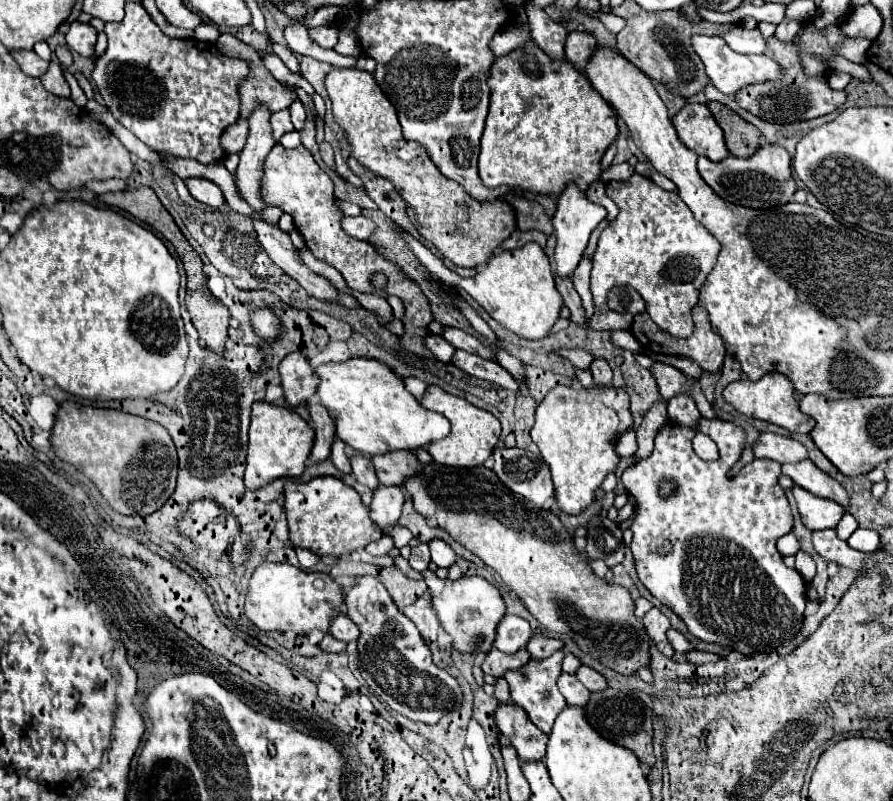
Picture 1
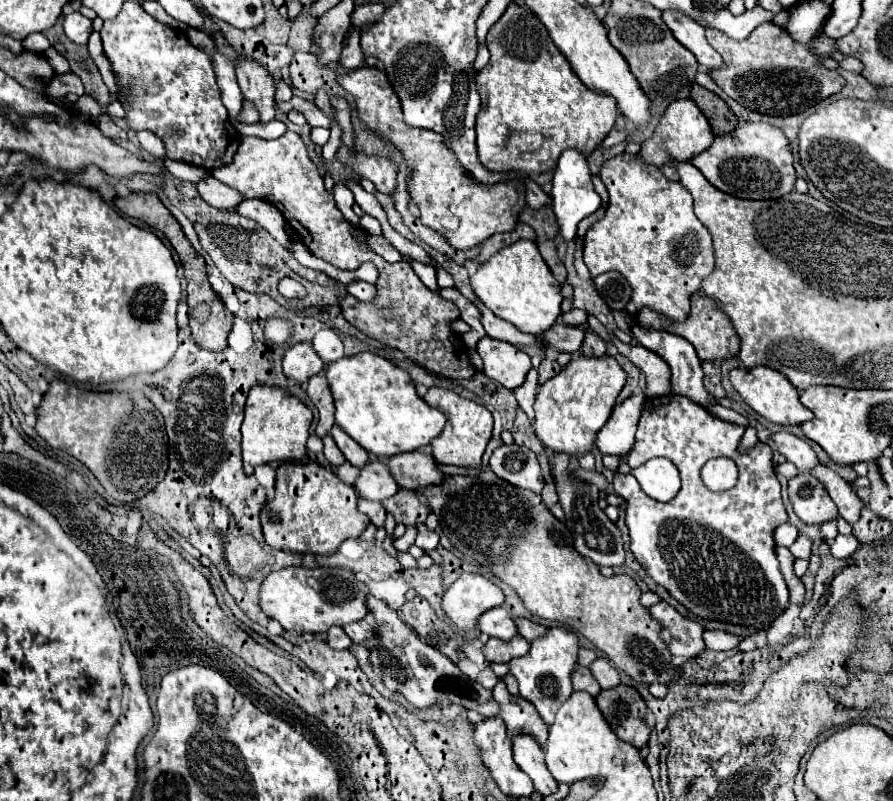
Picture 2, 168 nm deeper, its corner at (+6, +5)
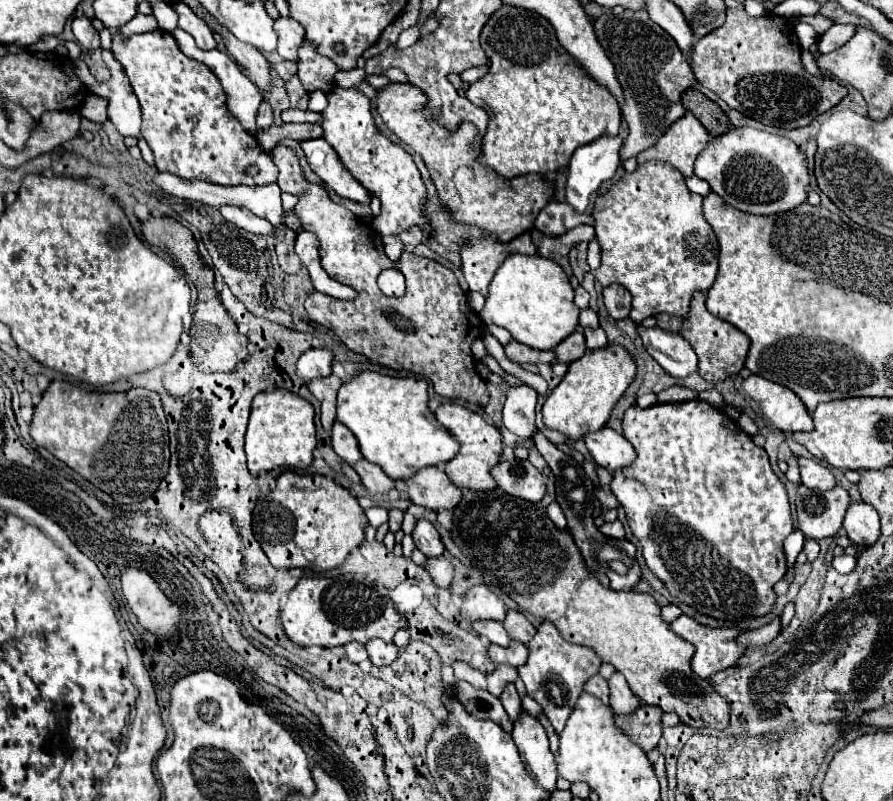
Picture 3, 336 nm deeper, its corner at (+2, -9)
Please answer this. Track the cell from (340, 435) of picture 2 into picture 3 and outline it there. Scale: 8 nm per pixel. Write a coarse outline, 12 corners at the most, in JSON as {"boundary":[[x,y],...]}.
{"boundary":[[340,422],[332,448],[350,466],[362,460],[354,434]]}

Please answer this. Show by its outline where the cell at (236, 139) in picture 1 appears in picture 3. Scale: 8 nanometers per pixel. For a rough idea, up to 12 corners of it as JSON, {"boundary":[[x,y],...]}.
{"boundary":[[262,100],[256,116],[258,128],[272,124],[272,108]]}

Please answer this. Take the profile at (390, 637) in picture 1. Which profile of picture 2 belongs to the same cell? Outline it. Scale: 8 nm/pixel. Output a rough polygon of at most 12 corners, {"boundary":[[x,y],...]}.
{"boundary":[[370,596],[380,646],[370,662],[390,690],[426,708],[448,698],[498,716],[492,690],[422,642]]}

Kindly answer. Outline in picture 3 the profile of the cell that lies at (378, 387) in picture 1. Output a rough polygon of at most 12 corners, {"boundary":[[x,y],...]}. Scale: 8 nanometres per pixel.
{"boundary":[[364,370],[338,422],[392,480],[458,454],[426,380]]}

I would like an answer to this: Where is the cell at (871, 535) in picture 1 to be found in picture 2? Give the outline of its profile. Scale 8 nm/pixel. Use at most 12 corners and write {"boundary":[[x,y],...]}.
{"boundary":[[842,536],[830,544],[830,554],[844,560],[856,552],[856,536]]}

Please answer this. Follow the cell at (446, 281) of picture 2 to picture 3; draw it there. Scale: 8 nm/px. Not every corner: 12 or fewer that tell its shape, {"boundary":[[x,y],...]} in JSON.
{"boundary":[[384,236],[384,252],[392,262],[400,260],[402,242],[396,236]]}

